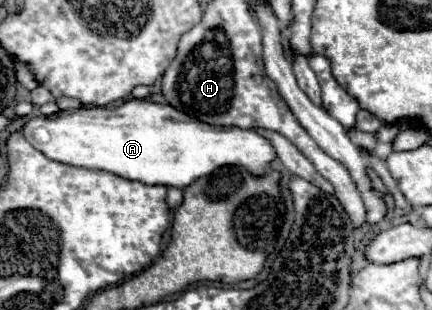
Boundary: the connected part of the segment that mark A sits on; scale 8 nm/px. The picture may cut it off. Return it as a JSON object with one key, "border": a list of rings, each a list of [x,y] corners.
{"border":[[[125,99],[119,107],[79,107],[57,111],[53,115],[39,115],[25,123],[23,135],[37,151],[53,161],[73,167],[109,171],[123,179],[139,181],[145,185],[171,185],[181,189],[195,179],[209,175],[221,165],[243,165],[253,175],[263,175],[275,157],[271,143],[251,129],[207,125],[199,119],[193,119],[191,115],[185,115],[183,111],[177,111],[169,103],[163,105],[147,99]]]}

